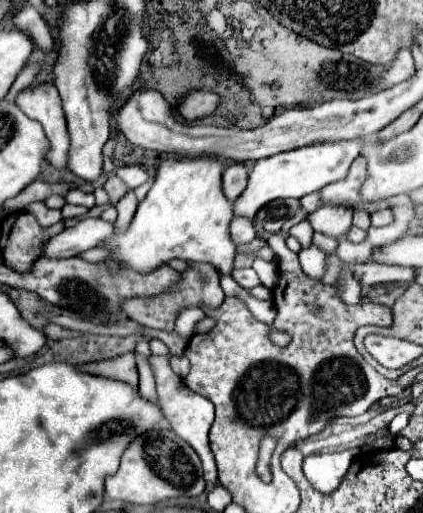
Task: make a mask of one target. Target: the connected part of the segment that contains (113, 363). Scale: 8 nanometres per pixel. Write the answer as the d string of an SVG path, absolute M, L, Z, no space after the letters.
M124 353L124 355L114 357L114 359L92 361L92 363L80 365L78 369L84 373L126 381L132 387L138 387L138 369L136 369L136 361L134 361L134 353Z

